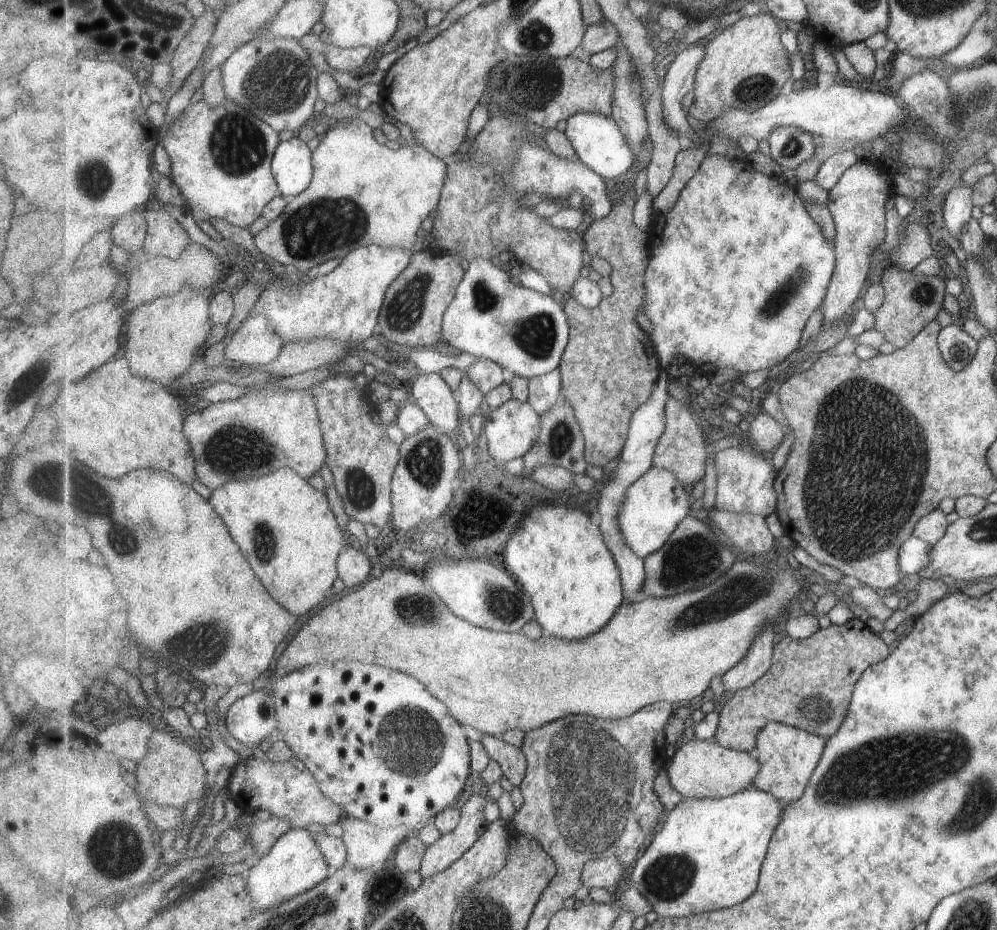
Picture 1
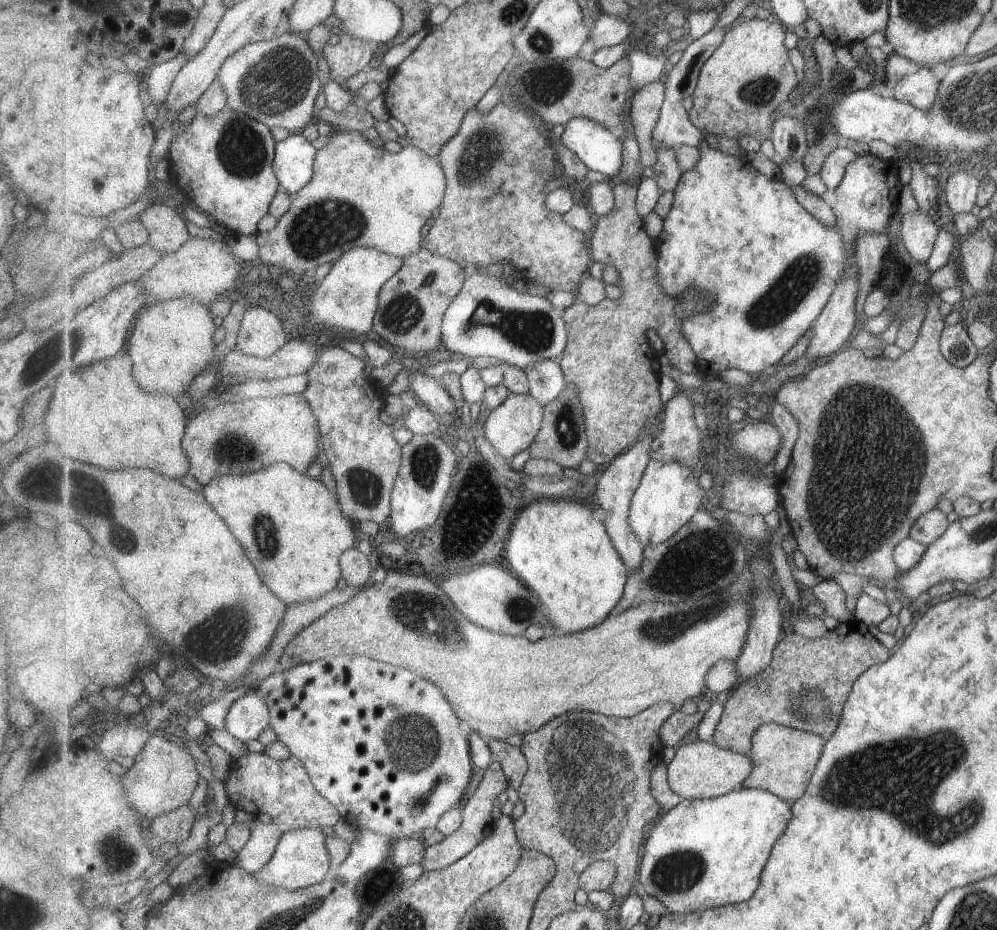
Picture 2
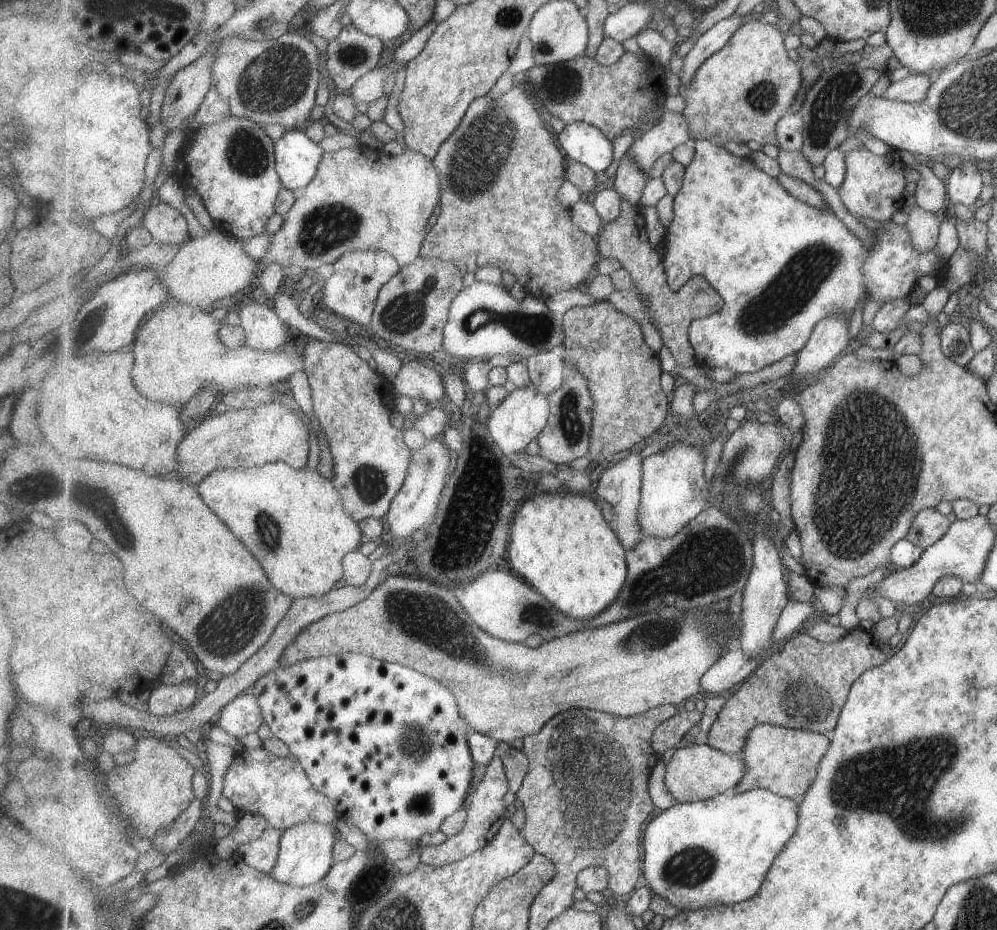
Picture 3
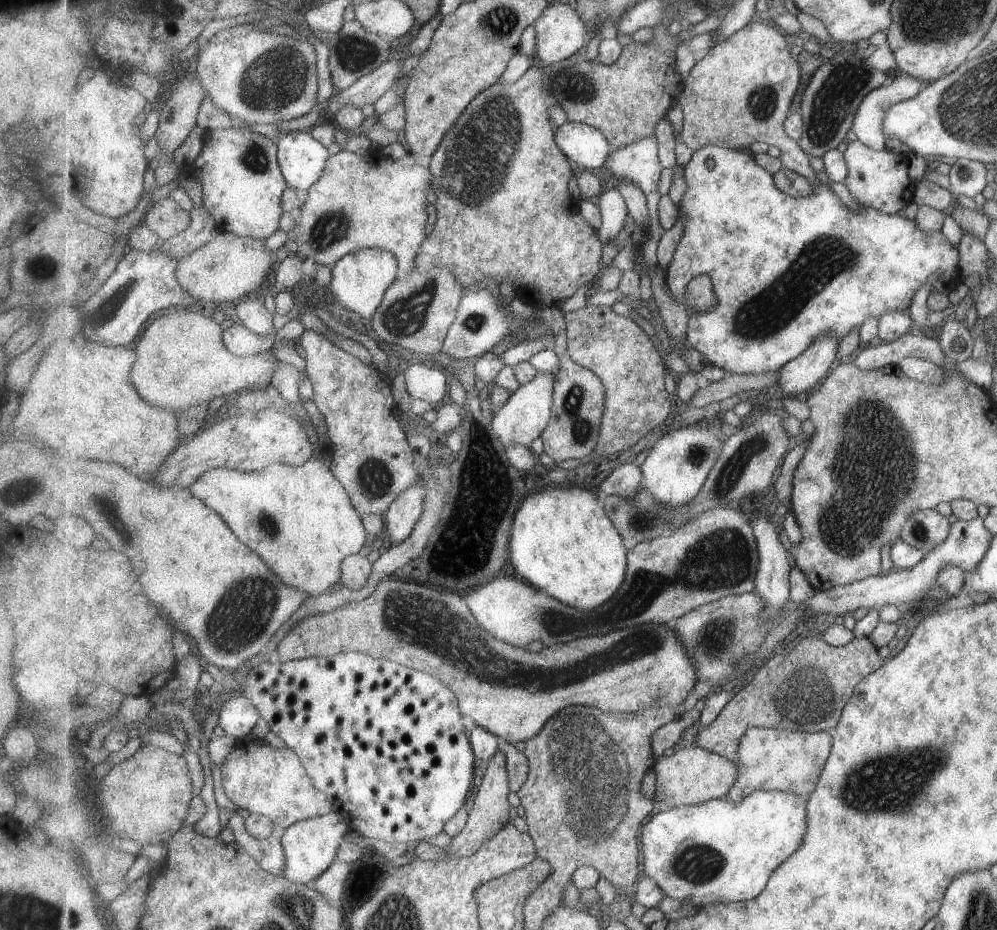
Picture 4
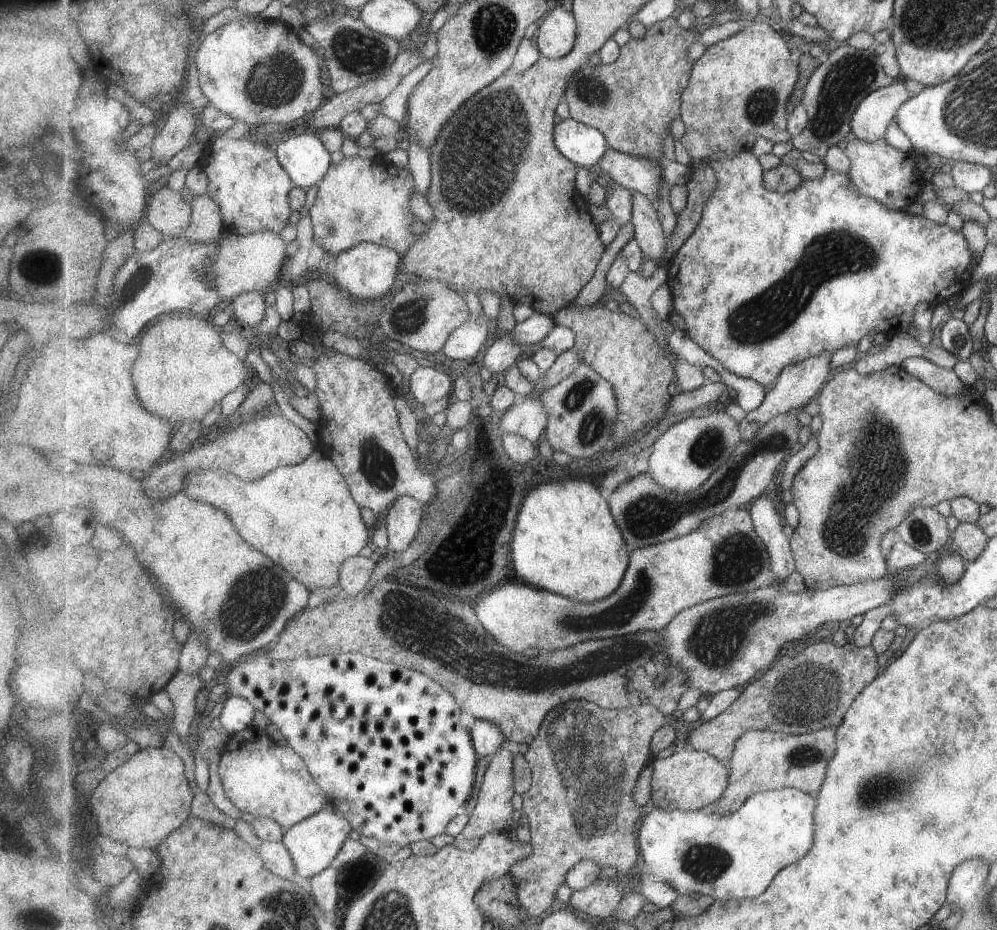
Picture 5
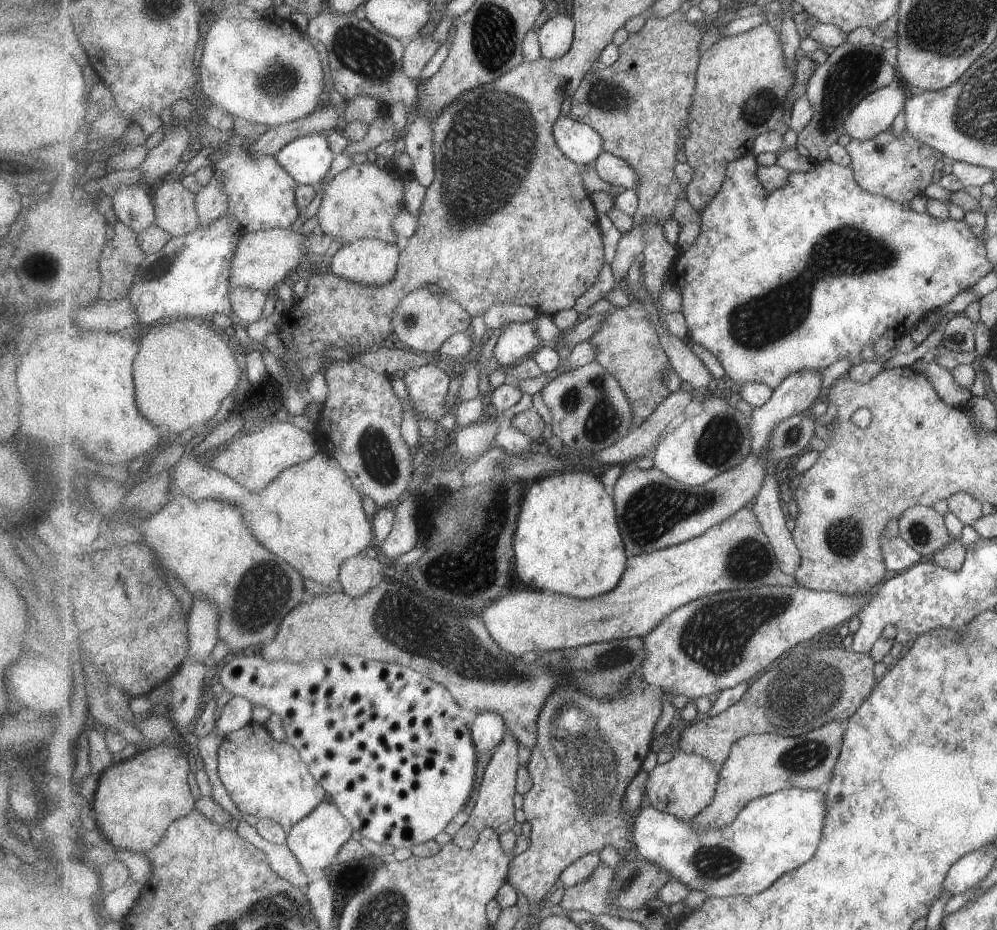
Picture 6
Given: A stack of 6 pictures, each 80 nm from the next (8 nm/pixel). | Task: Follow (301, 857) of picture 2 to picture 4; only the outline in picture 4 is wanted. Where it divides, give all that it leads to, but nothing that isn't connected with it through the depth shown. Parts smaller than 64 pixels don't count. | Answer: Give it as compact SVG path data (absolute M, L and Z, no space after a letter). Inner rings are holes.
M339 811L311 817L290 826L282 836L282 845L287 857L283 876L297 884L312 884L318 876L327 872L329 866L333 864L339 847L345 841L345 834L350 832L349 829L348 820Z

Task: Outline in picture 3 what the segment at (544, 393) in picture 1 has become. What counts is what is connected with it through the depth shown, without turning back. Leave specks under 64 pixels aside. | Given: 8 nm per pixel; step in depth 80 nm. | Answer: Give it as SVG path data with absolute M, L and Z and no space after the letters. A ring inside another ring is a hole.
M564 346L531 355L525 361L530 370L532 382L538 386L540 391L546 392L550 396L563 384L566 377Z

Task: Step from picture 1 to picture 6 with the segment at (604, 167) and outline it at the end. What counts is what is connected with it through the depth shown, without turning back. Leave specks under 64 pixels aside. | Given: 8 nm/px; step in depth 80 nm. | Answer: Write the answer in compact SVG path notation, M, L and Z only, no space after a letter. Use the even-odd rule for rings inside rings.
M571 116L557 119L554 134L561 150L582 166L597 160L604 152L604 138L601 133Z

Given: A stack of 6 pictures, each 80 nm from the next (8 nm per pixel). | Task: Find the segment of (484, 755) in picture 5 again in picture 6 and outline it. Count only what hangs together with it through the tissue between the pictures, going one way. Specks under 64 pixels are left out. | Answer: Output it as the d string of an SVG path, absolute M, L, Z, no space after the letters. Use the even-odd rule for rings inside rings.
M481 711L476 714L471 724L476 749L479 752L476 779L481 782L497 746L503 742L507 732L506 720L498 712Z

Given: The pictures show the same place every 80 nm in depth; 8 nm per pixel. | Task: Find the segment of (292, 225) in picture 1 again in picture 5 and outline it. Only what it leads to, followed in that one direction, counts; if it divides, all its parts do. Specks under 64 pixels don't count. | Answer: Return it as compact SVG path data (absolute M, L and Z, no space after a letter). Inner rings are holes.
M377 153L372 159L362 157L346 158L343 156L339 164L329 167L328 173L315 186L309 206L309 219L314 228L314 238L333 256L349 250L362 242L377 243L394 248L402 258L412 248L419 235L415 235L412 226L417 222L412 211L412 194L415 188L415 177L408 166L397 168L395 164L385 160L384 155Z

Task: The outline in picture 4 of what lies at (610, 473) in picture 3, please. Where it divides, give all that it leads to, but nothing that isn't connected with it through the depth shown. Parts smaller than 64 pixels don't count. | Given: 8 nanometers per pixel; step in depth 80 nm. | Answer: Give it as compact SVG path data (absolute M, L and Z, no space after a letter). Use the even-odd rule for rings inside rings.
M630 460L630 463L618 466L600 484L601 496L617 495L624 499L635 498L643 488L643 471Z

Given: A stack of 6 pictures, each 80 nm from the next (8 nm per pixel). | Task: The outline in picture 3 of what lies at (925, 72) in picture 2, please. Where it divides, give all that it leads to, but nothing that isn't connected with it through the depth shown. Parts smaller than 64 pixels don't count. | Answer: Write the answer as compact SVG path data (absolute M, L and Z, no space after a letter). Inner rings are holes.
M909 73L899 80L890 82L886 90L879 95L882 99L914 103L923 100L933 77L925 73Z

